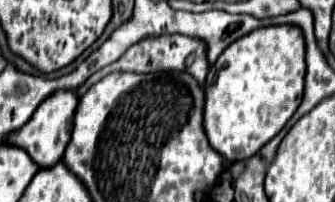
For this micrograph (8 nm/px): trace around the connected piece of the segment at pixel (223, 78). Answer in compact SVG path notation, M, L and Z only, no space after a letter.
M297 25L259 27L233 41L205 79L205 133L225 161L253 157L291 119L303 99L305 37Z

